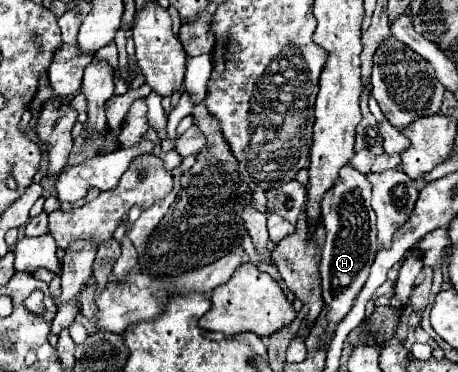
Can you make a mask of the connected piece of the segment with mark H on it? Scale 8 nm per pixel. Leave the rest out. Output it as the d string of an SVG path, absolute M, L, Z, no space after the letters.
M349 165L341 167L337 183L325 193L321 201L321 215L323 215L327 237L321 251L319 273L321 273L323 301L329 305L329 313L327 313L329 327L325 337L331 339L337 323L349 313L353 301L363 289L369 275L369 267L373 263L373 255L379 249L375 211L371 209L371 187L367 177Z

